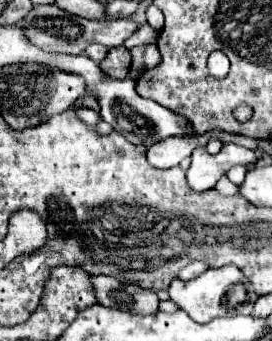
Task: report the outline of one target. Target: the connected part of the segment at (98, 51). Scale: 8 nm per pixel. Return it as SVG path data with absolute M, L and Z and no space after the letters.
M89 45L87 49L85 49L85 55L89 57L89 59L93 59L95 63L101 63L103 61L103 57L107 55L107 47L105 45Z

